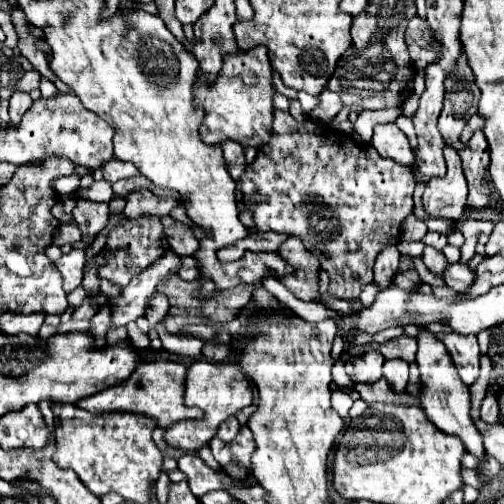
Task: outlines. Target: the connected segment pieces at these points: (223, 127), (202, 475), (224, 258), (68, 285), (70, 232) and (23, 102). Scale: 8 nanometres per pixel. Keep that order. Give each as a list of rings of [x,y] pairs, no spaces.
[[[264,46],[224,56],[223,66],[212,86],[208,86],[204,78],[196,78],[194,82],[194,102],[196,108],[204,112],[204,120],[198,128],[202,142],[220,144],[220,140],[234,140],[244,148],[264,144],[272,132],[272,94],[272,66]]]
[[[184,454],[182,458],[178,458],[178,468],[186,474],[190,490],[196,498],[210,490],[226,488],[230,484],[230,478],[224,472],[208,468],[196,454]]]
[[[240,240],[240,242],[232,244],[232,246],[226,246],[226,248],[218,250],[218,260],[220,260],[220,262],[230,262],[230,260],[238,260],[238,258],[242,258],[244,250],[246,250],[246,242],[244,242],[244,240]]]
[[[72,250],[68,254],[62,254],[62,258],[54,262],[56,270],[60,270],[62,274],[62,286],[66,294],[70,294],[84,276],[84,258],[84,250]]]
[[[60,224],[60,226],[56,228],[56,232],[54,232],[52,244],[64,246],[65,244],[74,244],[81,240],[82,234],[74,224]]]
[[[16,92],[12,98],[10,98],[10,124],[12,126],[18,126],[20,118],[24,116],[24,112],[32,106],[32,98],[24,92]]]

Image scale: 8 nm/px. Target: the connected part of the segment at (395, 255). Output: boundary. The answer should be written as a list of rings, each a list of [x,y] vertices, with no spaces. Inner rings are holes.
[[[388,246],[378,254],[374,266],[374,284],[378,286],[378,290],[386,290],[392,284],[394,274],[398,272],[398,262],[400,262],[400,252],[396,246]]]

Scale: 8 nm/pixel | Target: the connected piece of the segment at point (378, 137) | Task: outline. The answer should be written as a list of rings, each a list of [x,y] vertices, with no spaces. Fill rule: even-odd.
[[[384,124],[374,126],[374,148],[380,156],[392,158],[394,162],[400,162],[404,166],[412,166],[414,152],[410,148],[408,138],[396,124]]]

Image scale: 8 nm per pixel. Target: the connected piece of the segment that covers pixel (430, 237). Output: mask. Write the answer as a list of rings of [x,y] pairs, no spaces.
[[[428,232],[422,239],[422,242],[437,250],[442,250],[448,244],[447,236],[437,232]]]

